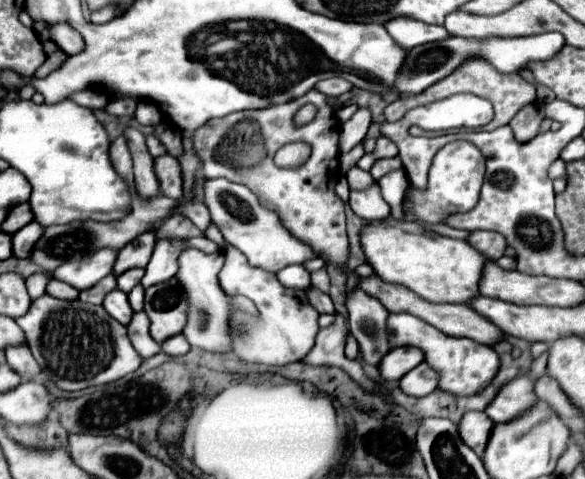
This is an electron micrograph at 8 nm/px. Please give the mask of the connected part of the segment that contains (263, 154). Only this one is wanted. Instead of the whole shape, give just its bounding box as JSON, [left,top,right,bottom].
[191,89,349,267]

